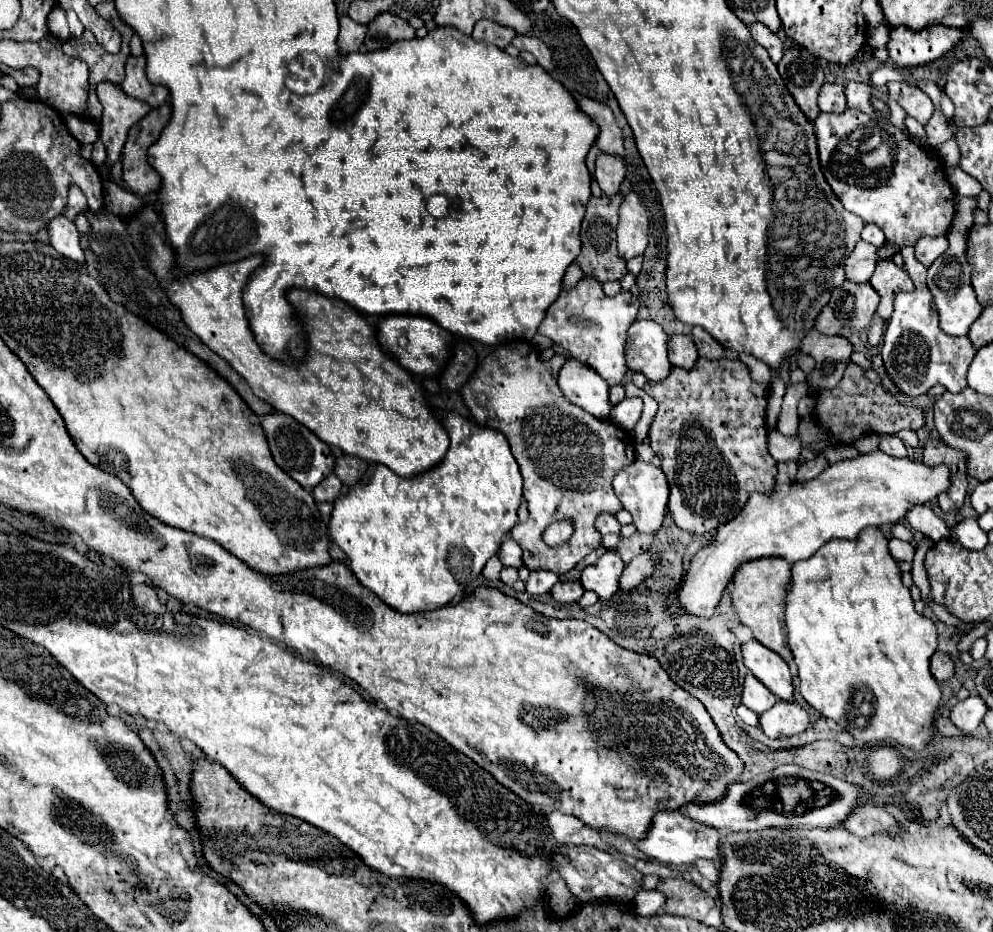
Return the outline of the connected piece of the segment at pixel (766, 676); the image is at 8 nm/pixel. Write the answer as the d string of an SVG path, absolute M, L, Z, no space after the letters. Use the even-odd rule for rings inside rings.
M751 639L741 647L745 667L759 677L759 681L771 689L771 693L783 701L793 701L793 675L789 671L789 665L775 653L763 647L759 641Z

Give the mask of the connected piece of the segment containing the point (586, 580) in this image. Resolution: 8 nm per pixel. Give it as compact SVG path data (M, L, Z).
M607 551L605 555L601 555L601 557L597 559L595 565L589 565L589 567L583 569L583 573L581 573L581 585L583 585L587 591L597 593L599 599L611 599L611 597L617 593L621 571L623 571L623 561L621 561L619 553L617 553L617 551Z

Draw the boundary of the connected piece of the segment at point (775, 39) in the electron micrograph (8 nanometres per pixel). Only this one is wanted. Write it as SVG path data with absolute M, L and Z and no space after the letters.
M759 21L757 23L751 23L749 25L749 31L751 31L753 39L769 51L773 63L779 63L779 59L783 57L783 41L779 39L779 35L773 33L771 29L767 29L767 25L763 25Z

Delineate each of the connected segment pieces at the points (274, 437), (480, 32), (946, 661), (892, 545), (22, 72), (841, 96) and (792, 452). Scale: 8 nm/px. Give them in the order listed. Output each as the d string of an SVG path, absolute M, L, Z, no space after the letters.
M269 413L261 417L261 427L267 435L269 441L269 449L271 455L275 459L275 463L291 477L295 479L299 485L303 485L303 489L307 489L309 493L313 491L315 485L319 485L327 475L333 473L333 455L327 443L323 443L319 437L315 437L307 427L303 427L299 421L295 421L293 417L285 415L285 413Z
M481 19L477 21L475 29L473 29L473 39L475 41L487 41L487 43L493 43L497 45L499 49L505 49L511 39L515 37L517 33L511 29L511 27L503 27L491 19Z
M943 651L933 653L933 657L929 661L929 667L931 667L931 673L937 681L945 681L945 679L953 677L953 661Z
M891 539L889 541L889 551L891 551L891 555L893 555L893 559L897 563L901 563L901 561L913 561L915 545L905 543L905 541L899 541L899 539Z
M1 67L1 71L5 75L11 75L23 87L27 87L27 85L31 87L31 85L35 85L39 81L39 71L31 69L31 67L25 67L25 69L7 69L7 67Z
M825 83L819 91L819 109L823 113L843 113L847 109L845 87L839 83Z
M769 431L769 453L775 457L775 461L789 461L799 457L801 453L801 439L799 435L781 435L779 431Z

